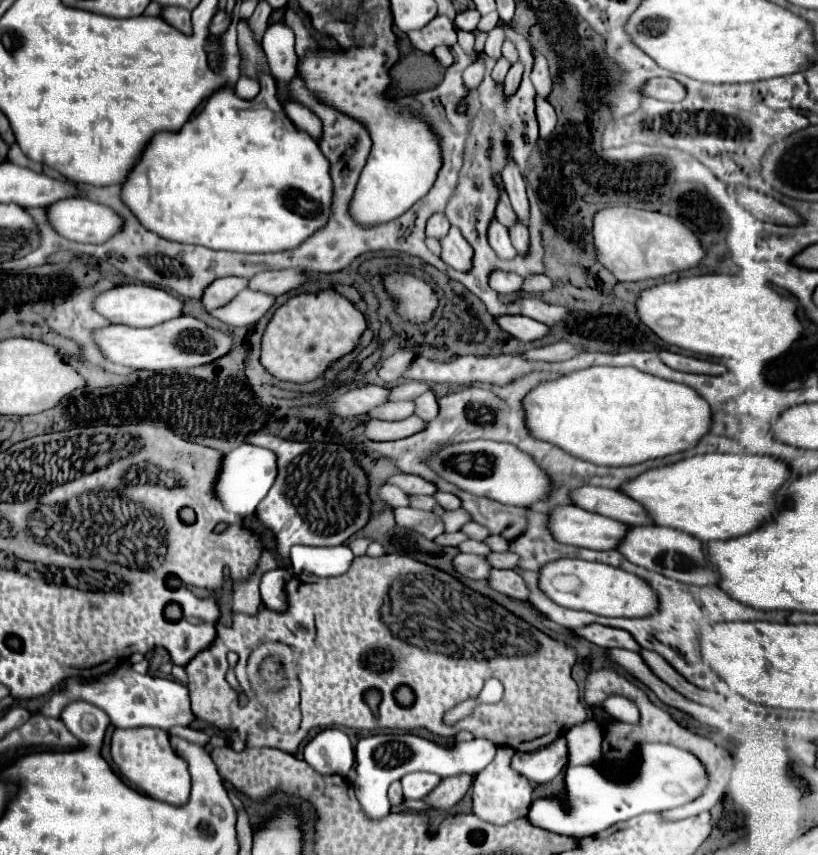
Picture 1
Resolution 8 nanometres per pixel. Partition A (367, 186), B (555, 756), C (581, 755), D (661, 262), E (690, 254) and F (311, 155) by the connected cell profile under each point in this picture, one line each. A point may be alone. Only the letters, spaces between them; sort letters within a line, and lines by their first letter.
A
B
C
D E
F

